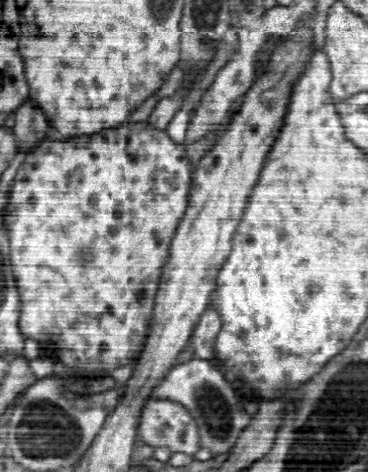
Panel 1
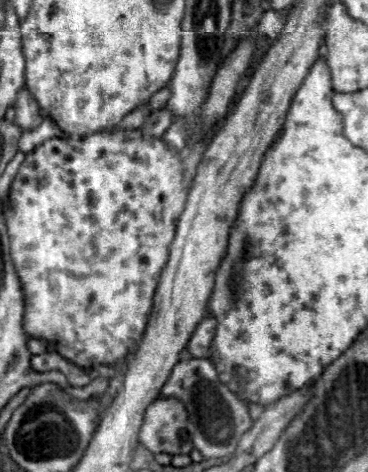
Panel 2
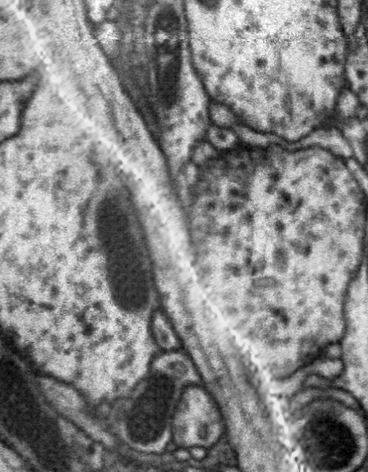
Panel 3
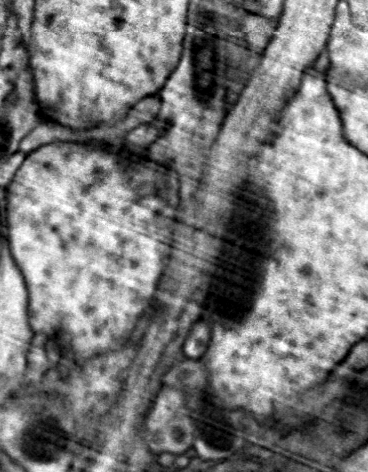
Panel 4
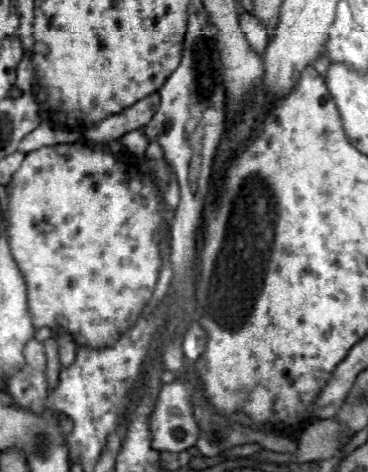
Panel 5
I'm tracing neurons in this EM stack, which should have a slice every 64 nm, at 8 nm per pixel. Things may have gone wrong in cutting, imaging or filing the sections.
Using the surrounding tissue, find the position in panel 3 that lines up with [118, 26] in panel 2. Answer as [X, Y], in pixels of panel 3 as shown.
[253, 33]

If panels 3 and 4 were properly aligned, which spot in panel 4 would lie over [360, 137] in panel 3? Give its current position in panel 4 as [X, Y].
[11, 130]

